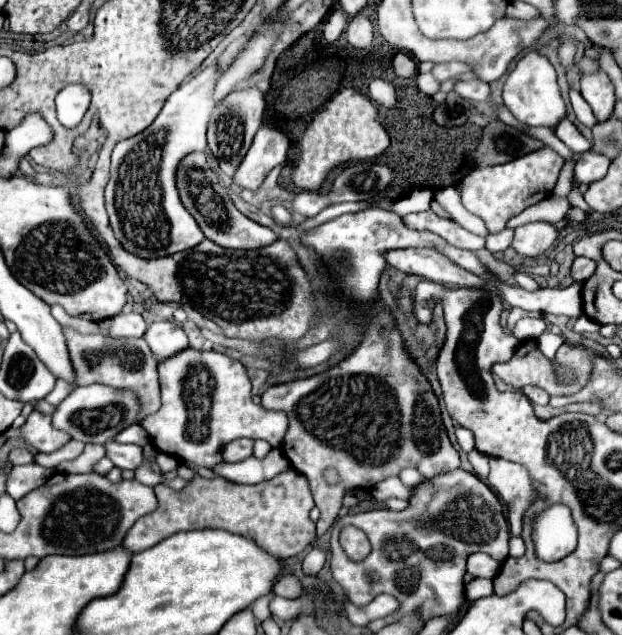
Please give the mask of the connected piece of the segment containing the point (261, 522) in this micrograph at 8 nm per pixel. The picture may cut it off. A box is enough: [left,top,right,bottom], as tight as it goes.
[125,471,315,559]

